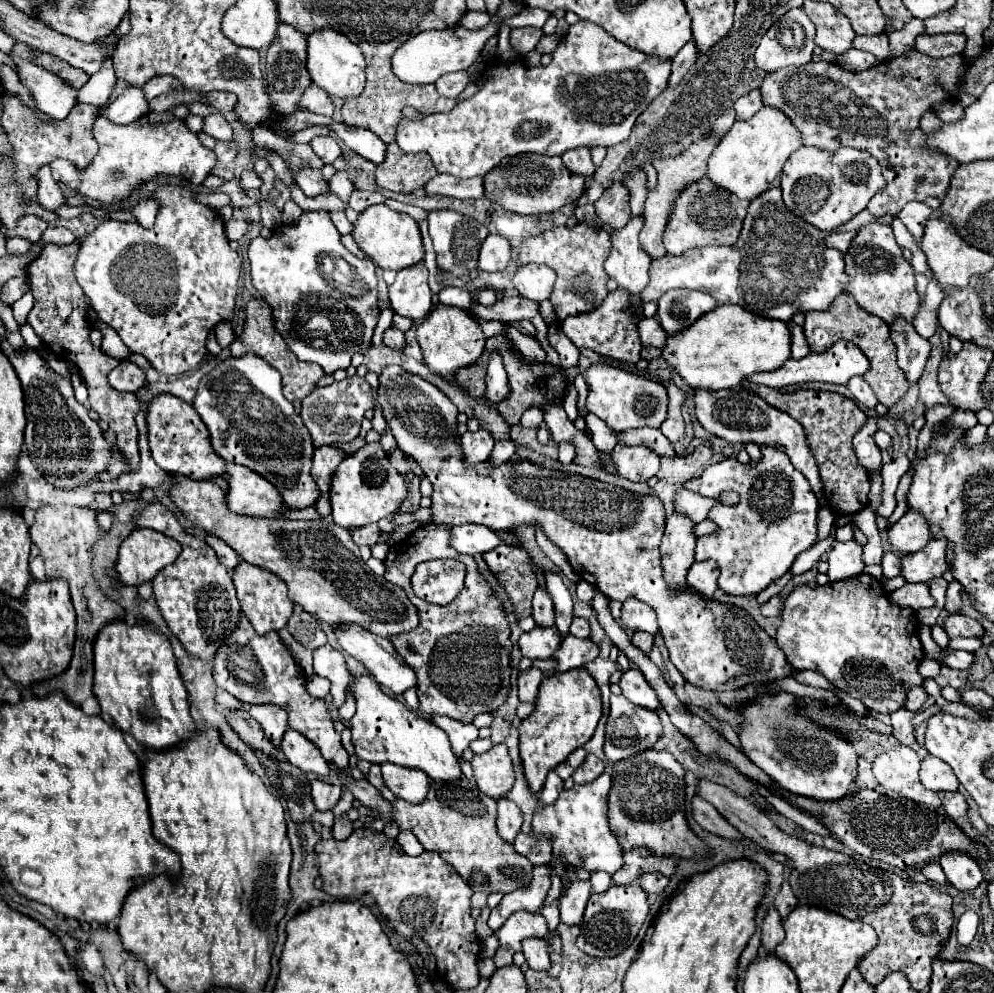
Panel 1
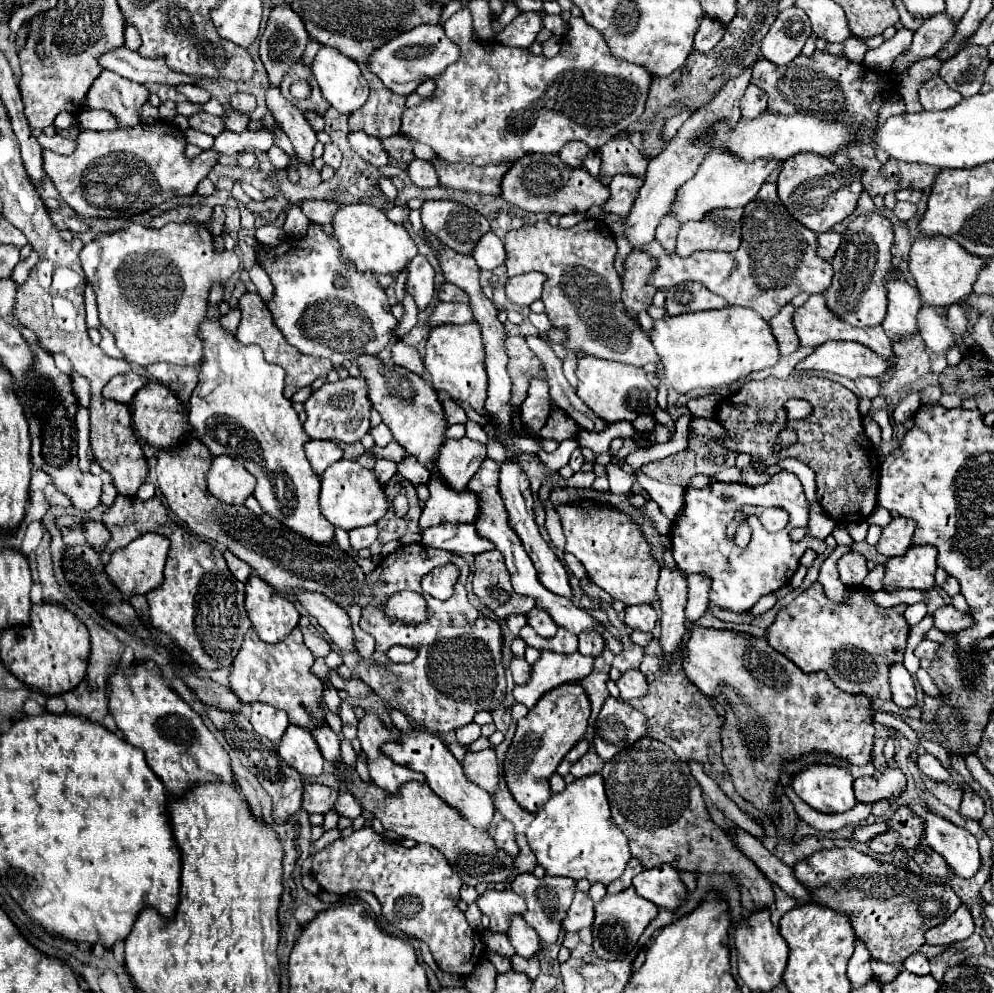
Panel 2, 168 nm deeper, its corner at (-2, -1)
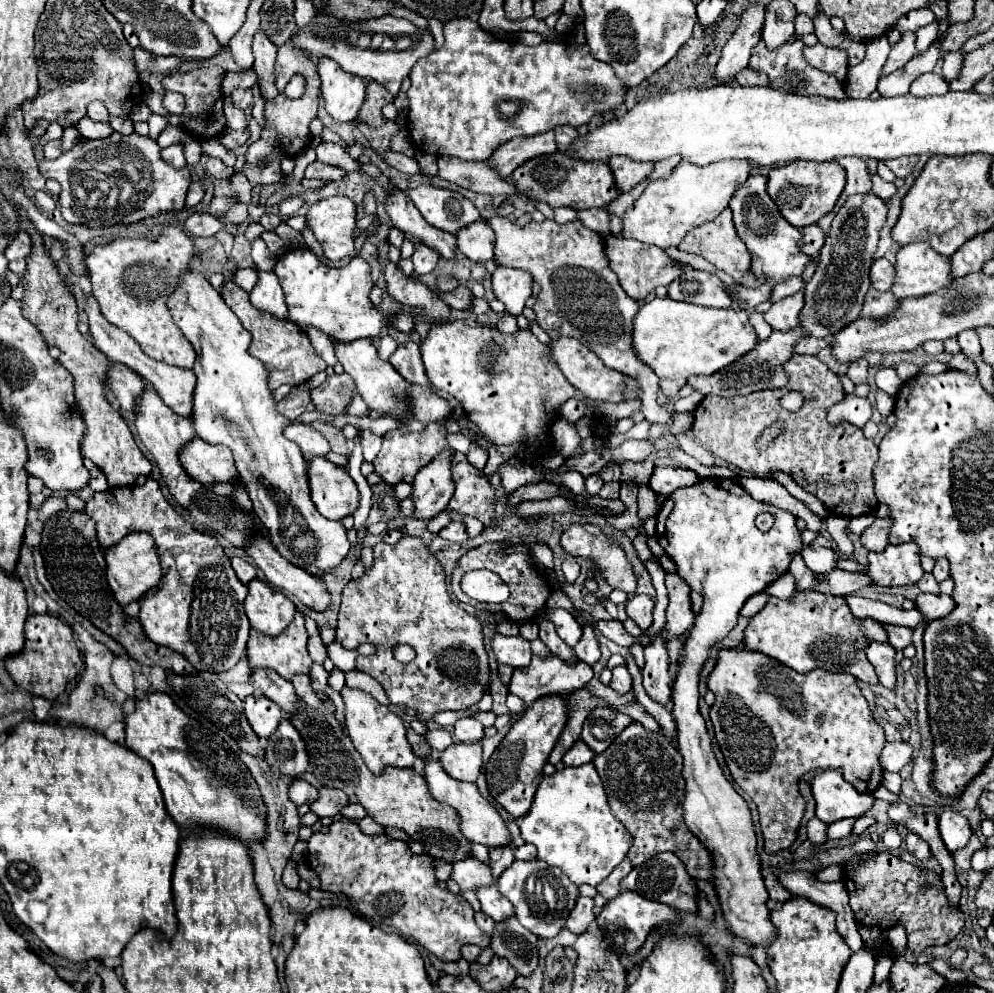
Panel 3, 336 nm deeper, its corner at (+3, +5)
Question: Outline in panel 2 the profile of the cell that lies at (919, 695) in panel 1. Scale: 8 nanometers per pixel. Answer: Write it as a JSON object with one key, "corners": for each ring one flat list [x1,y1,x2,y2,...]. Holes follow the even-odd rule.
{"corners":[[895,665,891,667,889,673,889,685,891,685,891,693,893,693,893,701,903,707,909,709,917,703,917,693,915,693,915,683,913,677,907,673,907,669,903,665]]}

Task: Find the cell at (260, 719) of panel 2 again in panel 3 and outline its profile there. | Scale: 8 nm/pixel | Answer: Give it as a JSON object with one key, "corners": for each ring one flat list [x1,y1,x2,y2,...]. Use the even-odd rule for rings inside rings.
{"corners":[[264,695,246,697,244,699,244,713,246,713,250,727,254,729,254,733,260,739,270,737,282,721,282,711,278,709,278,705,274,705,274,701,266,699]]}

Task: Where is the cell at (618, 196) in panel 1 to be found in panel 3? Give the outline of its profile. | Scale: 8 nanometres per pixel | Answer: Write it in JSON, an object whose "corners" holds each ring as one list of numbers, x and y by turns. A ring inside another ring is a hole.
{"corners":[[610,157,608,161,620,191,630,191,636,183,648,177,654,169,652,161,630,161,630,157]]}

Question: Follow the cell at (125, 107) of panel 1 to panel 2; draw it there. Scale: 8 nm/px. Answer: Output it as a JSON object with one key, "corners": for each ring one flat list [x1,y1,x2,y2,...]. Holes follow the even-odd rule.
{"corners":[[83,111,79,113,79,127,81,129,95,129,95,131,103,131,103,129,117,129,119,121,115,119,115,115,111,115,109,111]]}

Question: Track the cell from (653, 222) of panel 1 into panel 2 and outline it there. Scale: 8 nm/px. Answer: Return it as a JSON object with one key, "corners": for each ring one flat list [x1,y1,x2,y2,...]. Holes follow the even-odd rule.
{"corners":[[671,211,667,215,663,215,659,227,657,227,657,235,655,239,663,245,663,249,667,249,669,253,675,251,675,239,677,239,677,231,679,231,681,223,677,221,675,215,671,215]]}

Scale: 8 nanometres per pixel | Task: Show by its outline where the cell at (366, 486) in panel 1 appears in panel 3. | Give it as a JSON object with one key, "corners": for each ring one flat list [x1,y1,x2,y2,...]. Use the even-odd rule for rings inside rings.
{"corners":[[314,457,308,463,310,497,326,519,340,521,358,507,358,489,354,479,338,465,324,457]]}

